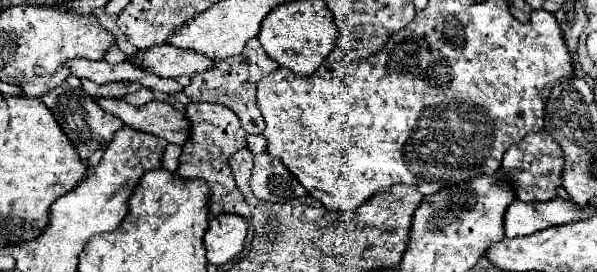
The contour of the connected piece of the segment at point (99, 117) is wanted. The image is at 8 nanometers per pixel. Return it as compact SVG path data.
M66 82L60 84L58 88L50 90L48 94L44 94L40 100L50 108L50 112L52 112L54 118L58 120L60 128L64 130L64 134L66 134L66 136L72 140L72 144L78 148L82 160L86 160L94 150L98 150L102 142L112 140L114 132L124 126L122 120L118 120L116 116L104 112L104 110L98 106L96 98L88 96L82 88L72 88L72 86L68 86Z

